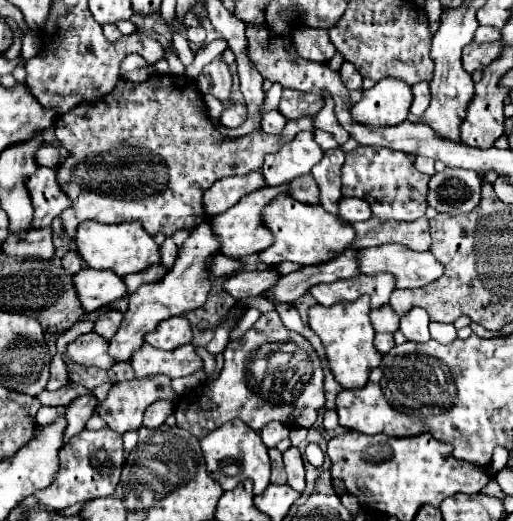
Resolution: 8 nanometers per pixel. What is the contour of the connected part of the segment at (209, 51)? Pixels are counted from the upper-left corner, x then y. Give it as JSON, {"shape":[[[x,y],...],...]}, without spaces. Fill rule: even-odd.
{"shape":[[[223,38],[216,39],[205,45],[195,54],[193,64],[186,69],[187,77],[196,79],[203,67],[219,56],[227,47],[228,44]]]}

